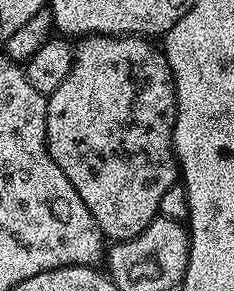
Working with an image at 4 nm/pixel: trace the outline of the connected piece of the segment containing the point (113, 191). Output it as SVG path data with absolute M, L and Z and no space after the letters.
M91 35L82 38L73 52L71 73L47 99L49 152L63 169L67 181L91 209L102 236L113 241L135 238L159 215L163 193L178 182L177 154L173 152L173 118L177 98L173 74L164 50L140 35Z

